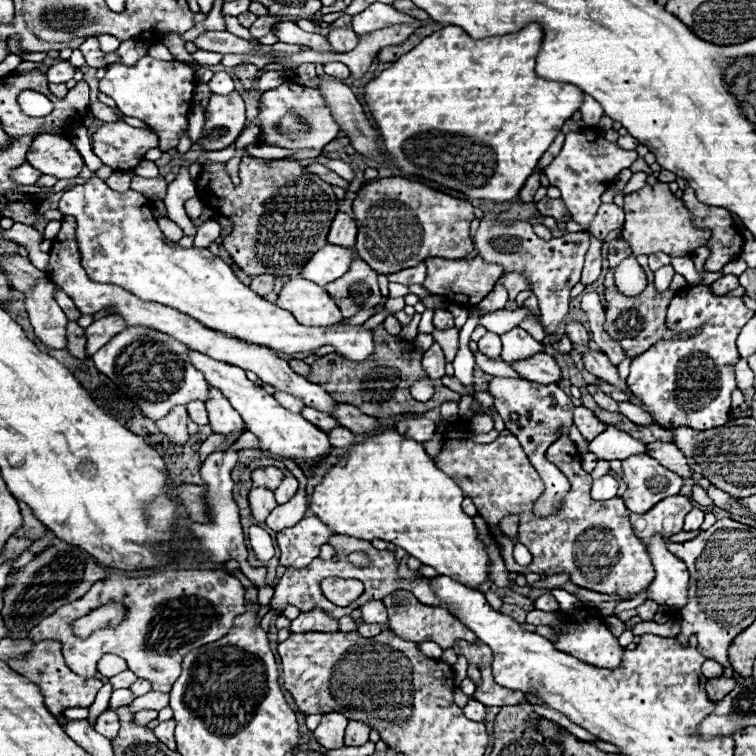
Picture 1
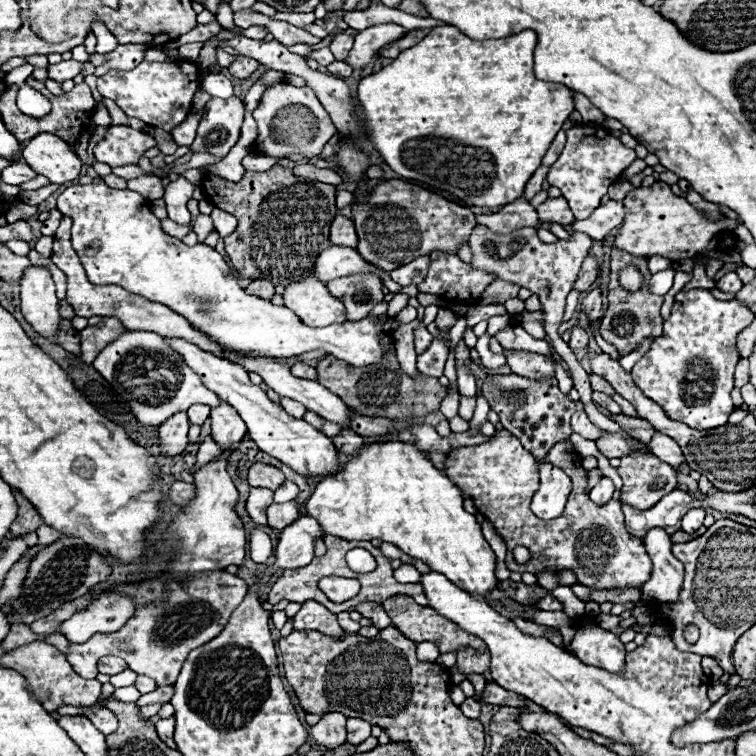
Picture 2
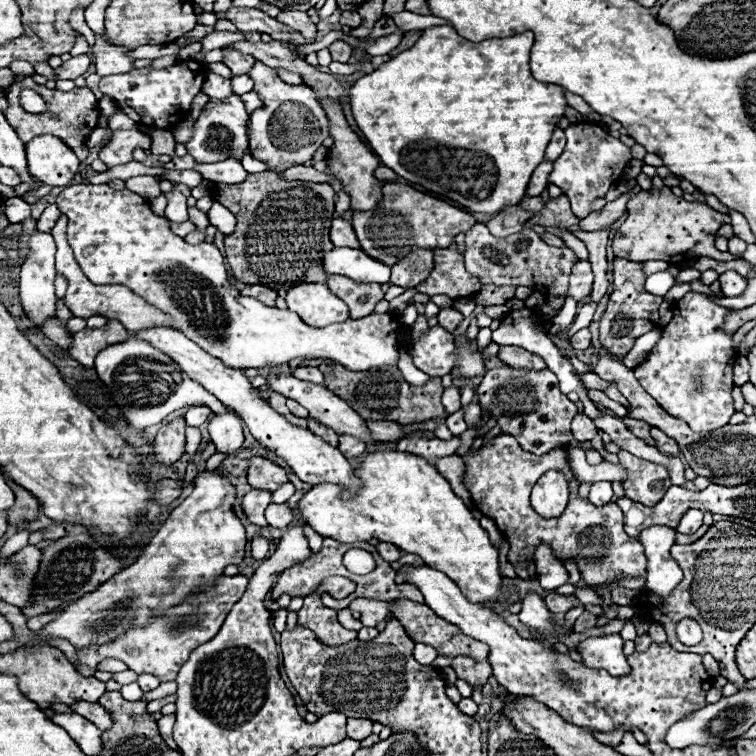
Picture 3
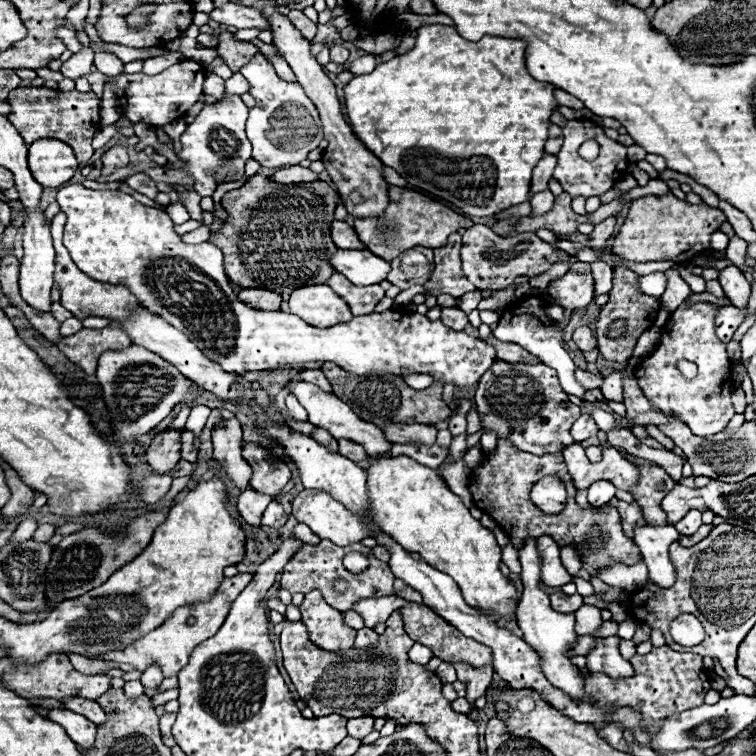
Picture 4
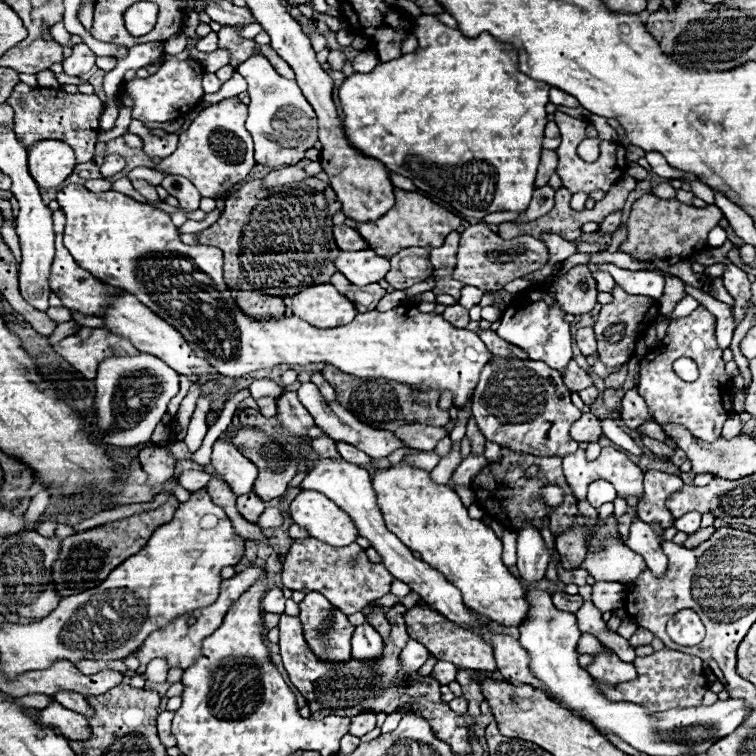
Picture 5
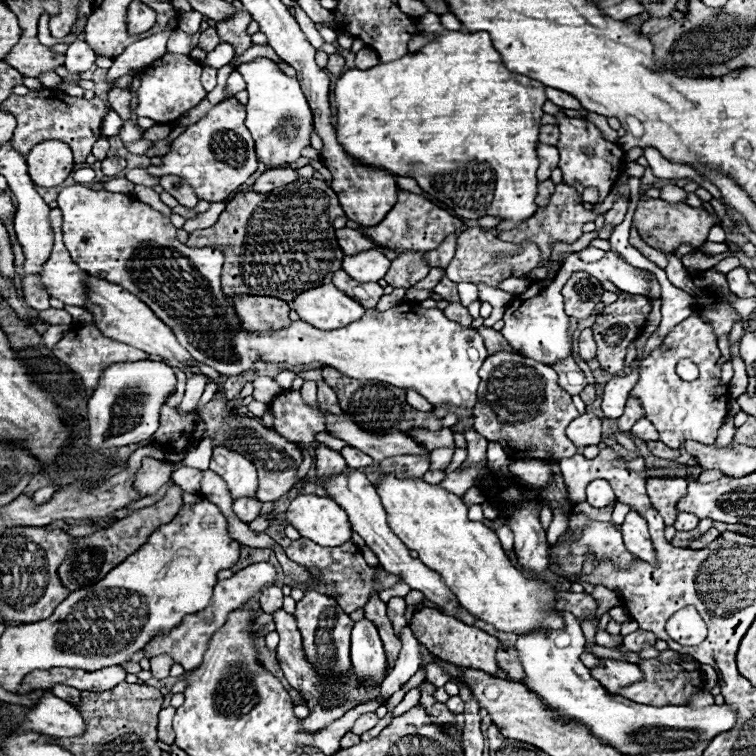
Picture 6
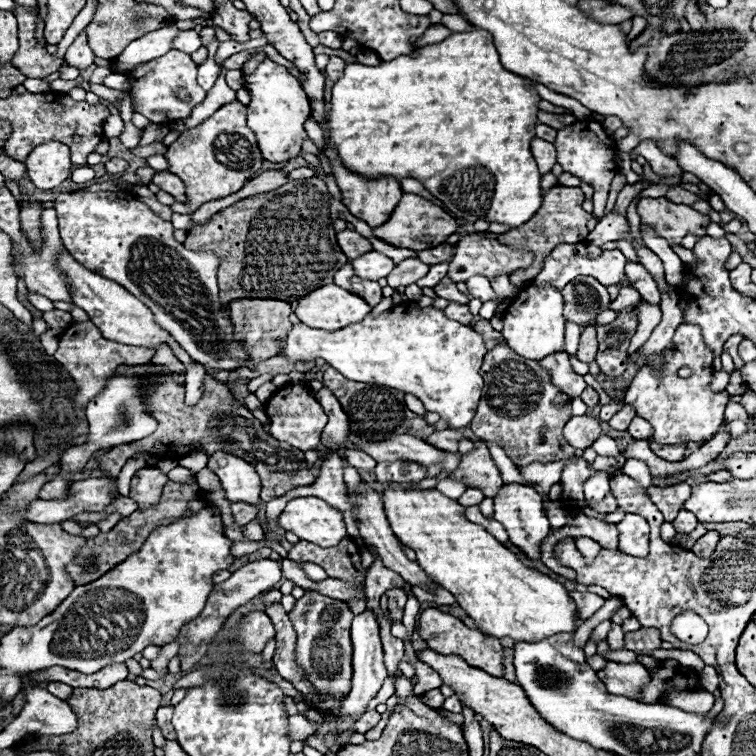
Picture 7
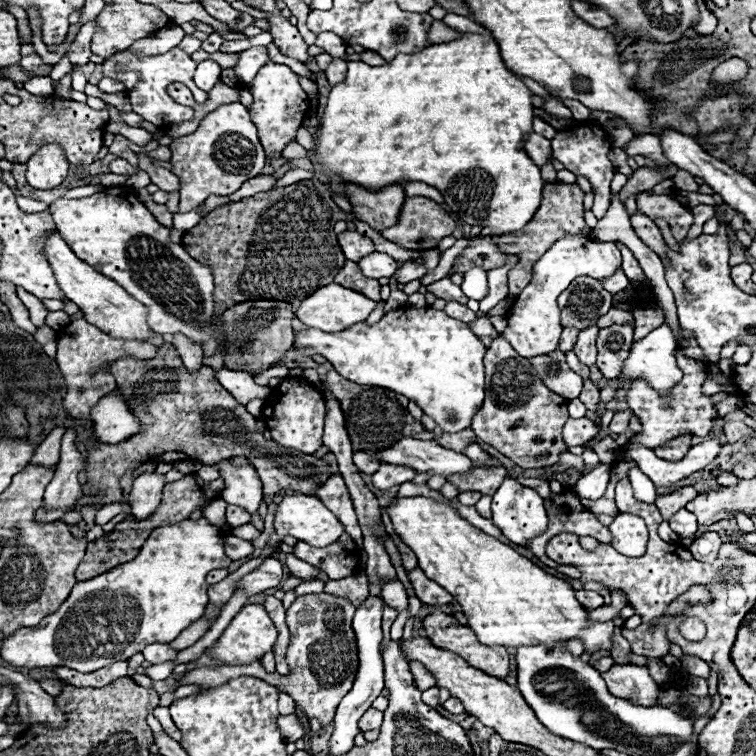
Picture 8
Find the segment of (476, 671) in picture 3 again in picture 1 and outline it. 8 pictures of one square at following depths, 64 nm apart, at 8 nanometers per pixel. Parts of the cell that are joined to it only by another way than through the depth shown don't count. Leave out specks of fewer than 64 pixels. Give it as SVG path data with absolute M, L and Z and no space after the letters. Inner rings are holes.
M460 640L458 644L454 644L456 654L464 654L468 658L468 662L480 666L480 664L490 664L492 662L492 652L490 648L486 648L486 644L482 644L480 640L470 644L466 640Z

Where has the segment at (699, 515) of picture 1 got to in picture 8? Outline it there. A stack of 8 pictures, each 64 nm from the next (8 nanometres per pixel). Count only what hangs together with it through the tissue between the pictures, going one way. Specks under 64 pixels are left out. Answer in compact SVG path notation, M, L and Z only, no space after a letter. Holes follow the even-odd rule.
M682 508L680 512L676 512L670 520L670 528L678 534L678 536L692 536L696 534L698 530L698 524L696 524L696 516L692 512L688 512L686 508Z

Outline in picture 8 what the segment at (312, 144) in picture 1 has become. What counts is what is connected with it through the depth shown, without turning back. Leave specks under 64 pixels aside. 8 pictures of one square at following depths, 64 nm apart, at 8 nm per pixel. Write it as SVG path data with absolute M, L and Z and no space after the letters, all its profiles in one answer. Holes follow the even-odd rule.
M266 62L260 70L258 76L254 76L250 84L250 92L254 96L254 102L250 106L250 118L254 126L258 128L258 138L262 140L264 152L270 160L282 158L282 150L290 144L296 142L296 132L304 122L304 116L310 108L306 92L298 84L298 76L284 64L276 62Z

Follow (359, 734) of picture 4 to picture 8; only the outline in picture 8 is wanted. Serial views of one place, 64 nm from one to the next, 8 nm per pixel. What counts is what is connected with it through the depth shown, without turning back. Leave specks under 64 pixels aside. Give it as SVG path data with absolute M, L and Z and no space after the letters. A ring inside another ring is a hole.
M368 708L366 714L364 714L364 716L360 718L360 722L358 722L358 728L360 728L362 732L366 732L366 730L380 728L380 724L382 724L382 712L376 710L376 708Z

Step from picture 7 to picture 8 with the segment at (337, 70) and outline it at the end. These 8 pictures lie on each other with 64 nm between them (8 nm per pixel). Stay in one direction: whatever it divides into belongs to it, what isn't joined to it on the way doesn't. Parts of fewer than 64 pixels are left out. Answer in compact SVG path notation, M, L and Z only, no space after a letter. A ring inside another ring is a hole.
M332 58L330 66L324 70L324 74L326 74L326 78L328 78L328 82L330 82L332 86L338 84L338 82L342 82L342 80L346 78L346 60L342 60L342 58Z

